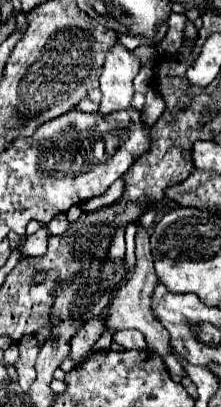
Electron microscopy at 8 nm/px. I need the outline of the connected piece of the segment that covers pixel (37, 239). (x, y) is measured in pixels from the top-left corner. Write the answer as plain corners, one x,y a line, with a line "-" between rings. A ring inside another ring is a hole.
42,225
34,235
30,235
30,237
26,239
22,253
24,253
26,257
38,257
38,255
44,255
44,253
46,253
46,241
48,241
48,235
50,235
48,225

